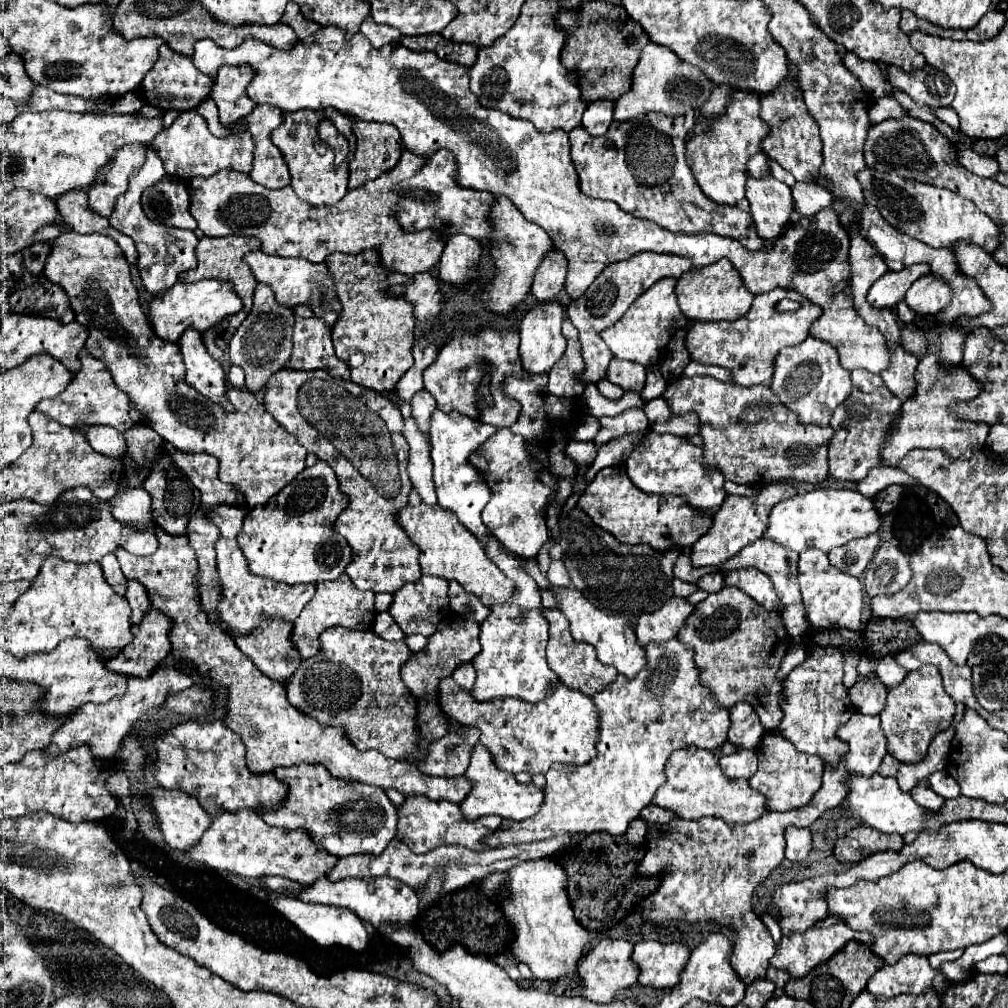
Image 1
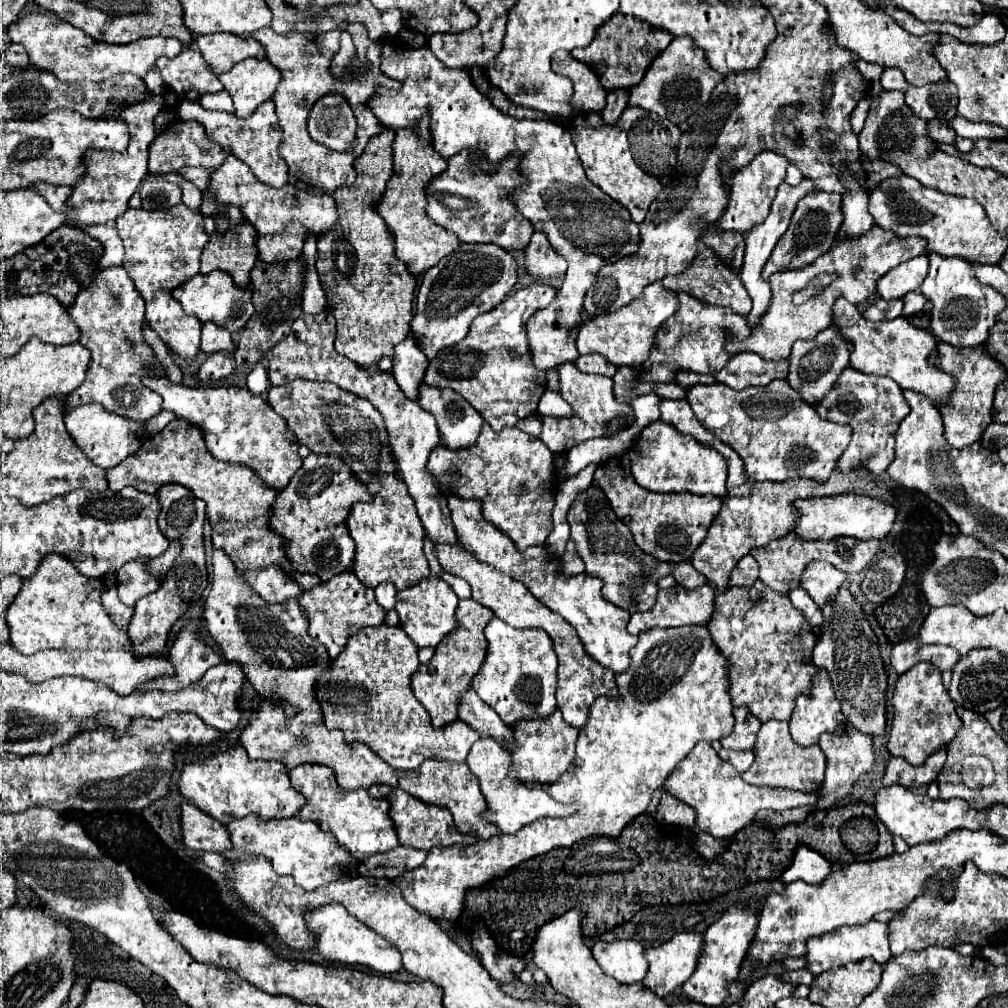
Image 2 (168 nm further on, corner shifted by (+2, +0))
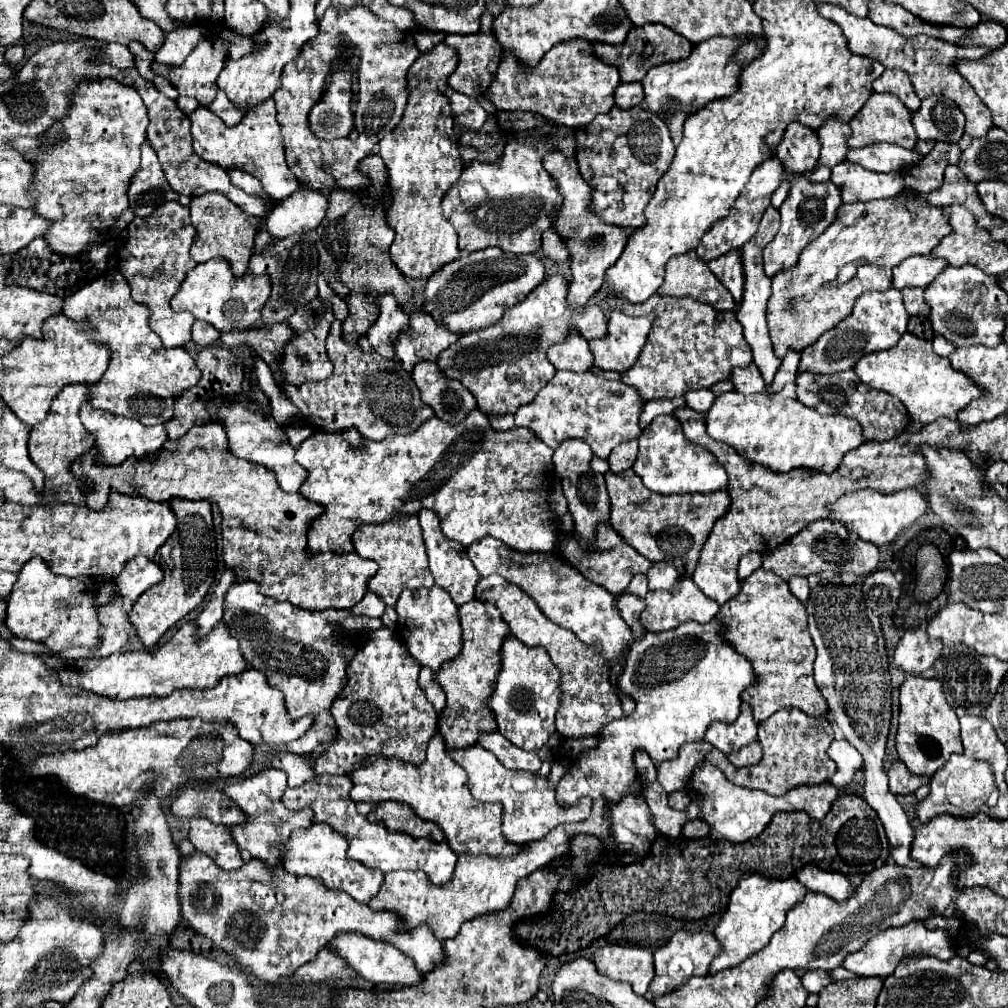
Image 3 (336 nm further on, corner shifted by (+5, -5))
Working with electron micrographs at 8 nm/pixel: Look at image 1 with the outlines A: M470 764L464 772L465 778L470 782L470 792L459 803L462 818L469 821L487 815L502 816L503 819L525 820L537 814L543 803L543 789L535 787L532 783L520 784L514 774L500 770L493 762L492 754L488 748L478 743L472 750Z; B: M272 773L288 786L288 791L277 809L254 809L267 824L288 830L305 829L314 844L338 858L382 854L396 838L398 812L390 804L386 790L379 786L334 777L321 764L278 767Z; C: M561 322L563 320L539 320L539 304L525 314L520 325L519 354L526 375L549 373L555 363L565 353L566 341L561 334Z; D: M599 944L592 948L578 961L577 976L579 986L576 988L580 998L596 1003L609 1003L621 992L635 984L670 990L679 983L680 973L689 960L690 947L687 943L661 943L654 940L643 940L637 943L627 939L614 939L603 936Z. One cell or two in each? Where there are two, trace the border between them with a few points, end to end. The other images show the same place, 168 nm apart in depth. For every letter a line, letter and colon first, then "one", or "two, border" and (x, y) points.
A: one
B: one
C: one
D: two, border (634, 943), (632, 945), (631, 959), (636, 965), (638, 982)

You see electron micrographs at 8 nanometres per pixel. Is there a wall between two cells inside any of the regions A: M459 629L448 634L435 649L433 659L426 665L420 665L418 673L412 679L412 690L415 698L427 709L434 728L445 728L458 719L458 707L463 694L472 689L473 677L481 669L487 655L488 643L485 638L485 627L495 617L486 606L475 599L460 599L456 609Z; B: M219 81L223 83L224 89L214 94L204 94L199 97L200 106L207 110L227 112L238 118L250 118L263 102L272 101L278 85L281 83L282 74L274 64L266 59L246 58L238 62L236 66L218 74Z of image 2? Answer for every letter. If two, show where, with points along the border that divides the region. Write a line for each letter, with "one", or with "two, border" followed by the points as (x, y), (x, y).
A: one
B: two, border (224, 89), (230, 96), (234, 113)

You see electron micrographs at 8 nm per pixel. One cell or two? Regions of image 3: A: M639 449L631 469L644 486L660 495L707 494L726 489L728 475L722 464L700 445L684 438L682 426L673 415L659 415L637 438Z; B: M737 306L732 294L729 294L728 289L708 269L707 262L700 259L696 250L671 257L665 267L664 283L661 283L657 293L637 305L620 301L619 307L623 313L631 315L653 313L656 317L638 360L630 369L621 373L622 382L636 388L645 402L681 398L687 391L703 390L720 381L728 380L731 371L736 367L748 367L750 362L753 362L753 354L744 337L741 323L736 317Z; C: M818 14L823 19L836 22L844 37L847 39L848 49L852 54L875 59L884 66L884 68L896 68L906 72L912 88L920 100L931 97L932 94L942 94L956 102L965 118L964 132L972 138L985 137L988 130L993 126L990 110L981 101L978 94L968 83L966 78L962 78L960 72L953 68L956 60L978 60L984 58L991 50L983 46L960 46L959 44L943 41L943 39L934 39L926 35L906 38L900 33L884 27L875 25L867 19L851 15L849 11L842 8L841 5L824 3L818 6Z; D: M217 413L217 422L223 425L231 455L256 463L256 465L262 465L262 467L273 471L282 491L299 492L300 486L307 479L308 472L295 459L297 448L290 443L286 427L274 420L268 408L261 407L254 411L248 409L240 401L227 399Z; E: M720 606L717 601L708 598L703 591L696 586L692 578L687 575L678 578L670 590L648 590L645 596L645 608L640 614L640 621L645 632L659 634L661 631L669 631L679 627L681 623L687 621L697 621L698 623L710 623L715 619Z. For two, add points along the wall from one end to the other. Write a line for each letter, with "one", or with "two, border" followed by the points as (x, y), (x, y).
A: one
B: two, border (657, 294), (686, 295), (709, 304), (717, 310), (734, 312)
C: one
D: one
E: one

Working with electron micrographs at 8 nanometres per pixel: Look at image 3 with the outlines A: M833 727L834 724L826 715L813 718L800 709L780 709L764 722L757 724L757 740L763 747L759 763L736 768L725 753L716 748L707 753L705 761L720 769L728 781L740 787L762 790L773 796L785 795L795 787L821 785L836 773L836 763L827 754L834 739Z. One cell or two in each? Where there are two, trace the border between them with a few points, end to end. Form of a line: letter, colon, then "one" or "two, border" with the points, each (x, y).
A: one

